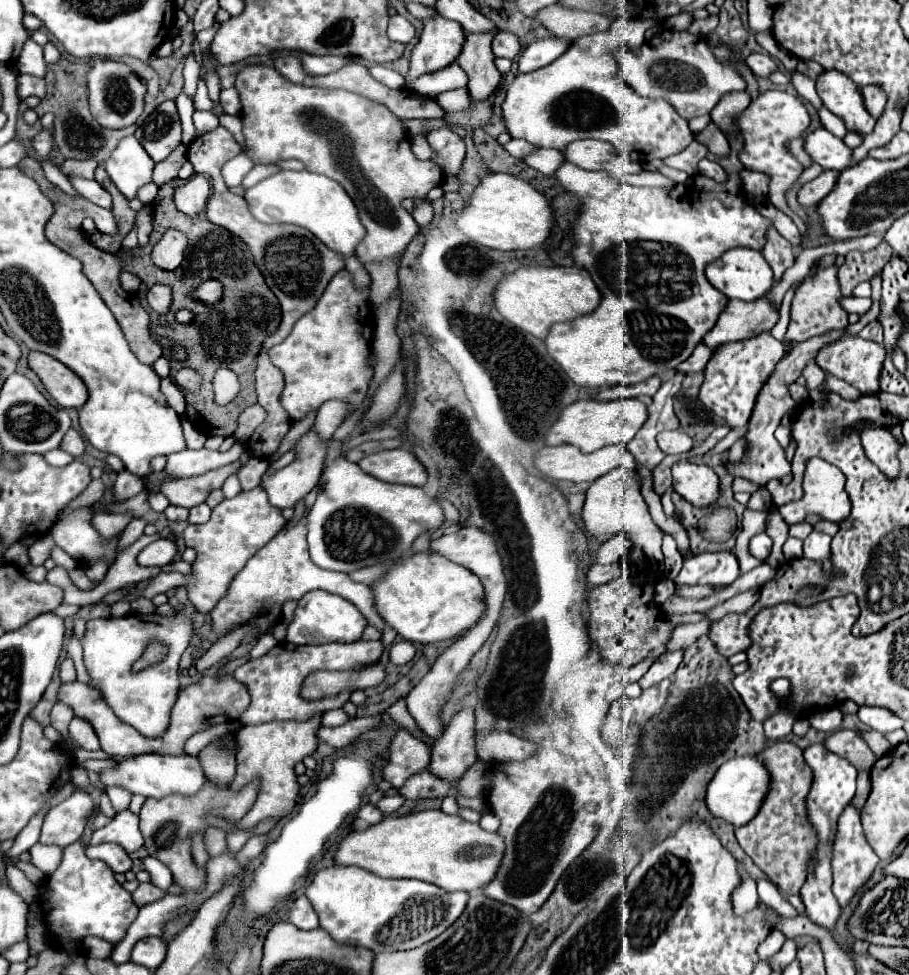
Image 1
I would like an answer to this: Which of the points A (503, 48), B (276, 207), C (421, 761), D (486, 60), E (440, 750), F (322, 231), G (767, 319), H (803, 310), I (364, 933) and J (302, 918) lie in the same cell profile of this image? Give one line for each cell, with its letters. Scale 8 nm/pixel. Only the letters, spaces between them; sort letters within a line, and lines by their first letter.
A
B F
C
D
E
G
H
I
J

